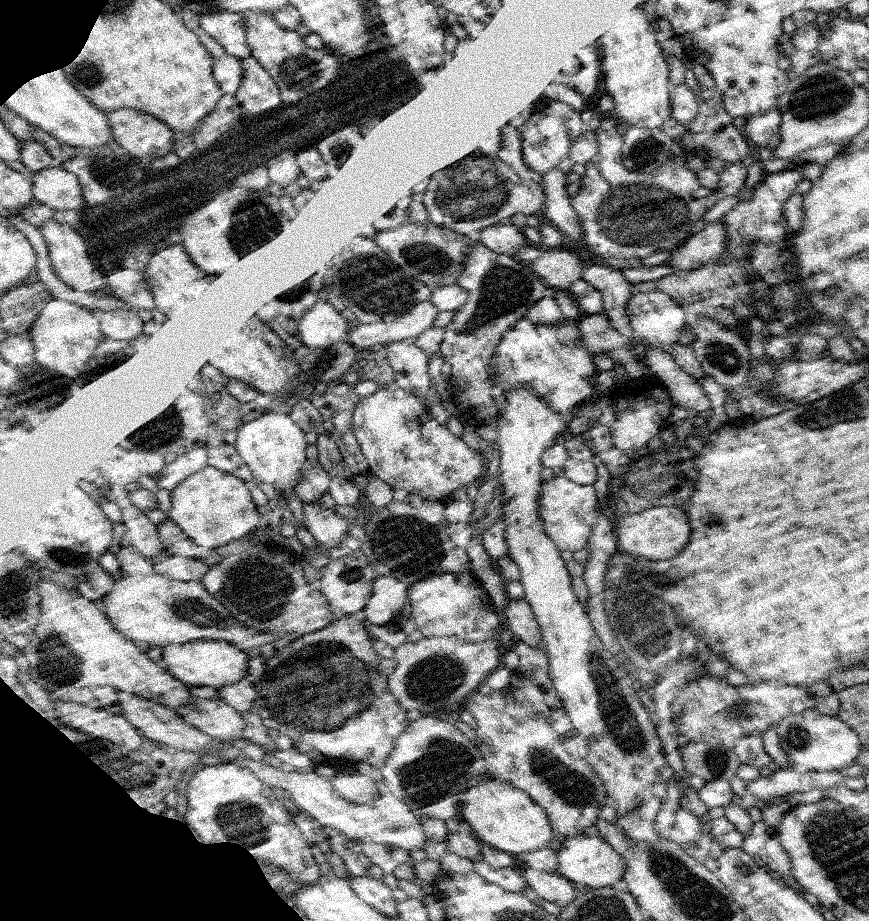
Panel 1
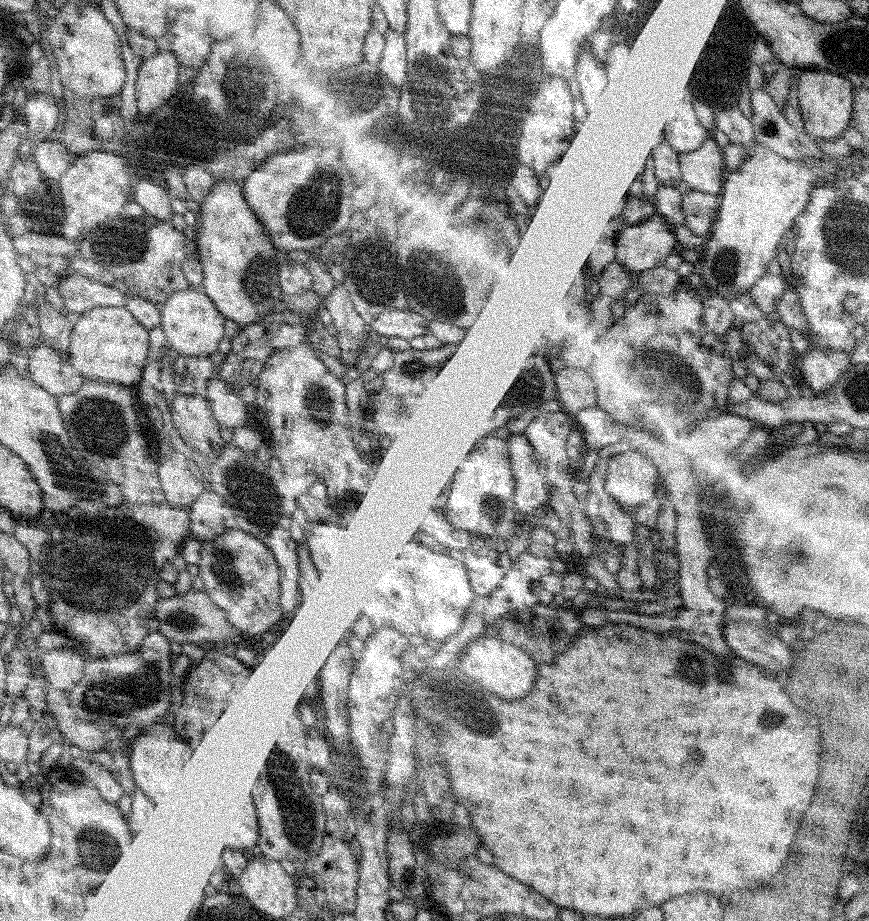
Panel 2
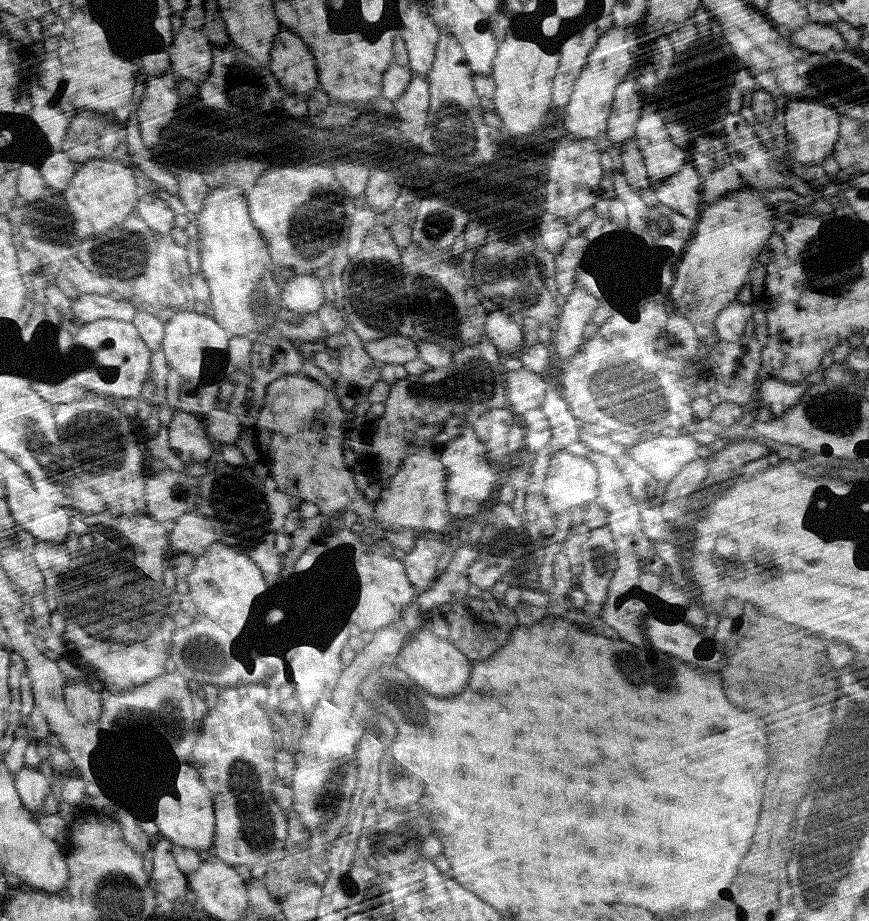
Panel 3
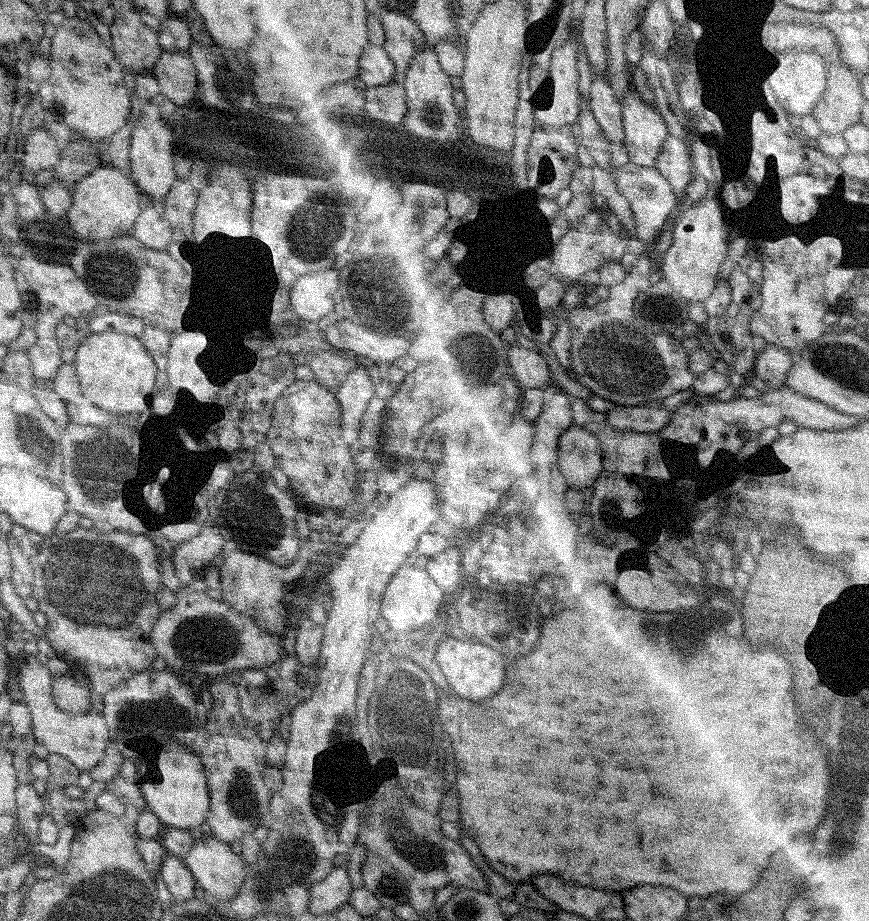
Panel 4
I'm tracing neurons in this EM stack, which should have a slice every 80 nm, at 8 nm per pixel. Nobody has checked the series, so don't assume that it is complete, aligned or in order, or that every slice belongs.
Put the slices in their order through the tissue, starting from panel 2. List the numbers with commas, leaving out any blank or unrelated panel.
2, 3, 1, 4

